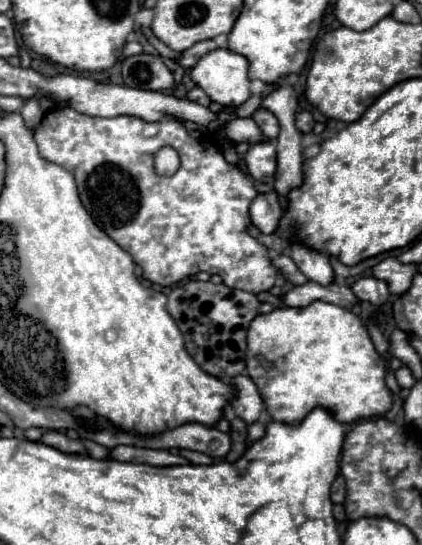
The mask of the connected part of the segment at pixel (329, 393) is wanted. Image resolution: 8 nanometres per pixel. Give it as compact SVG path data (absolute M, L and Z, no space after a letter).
M315 301L303 309L281 307L267 315L257 315L247 331L247 375L257 383L271 419L289 425L303 421L303 417L315 407L327 409L339 423L345 425L361 419L383 417L391 409L391 393L385 385L383 357L375 351L363 321L355 313L323 301Z

